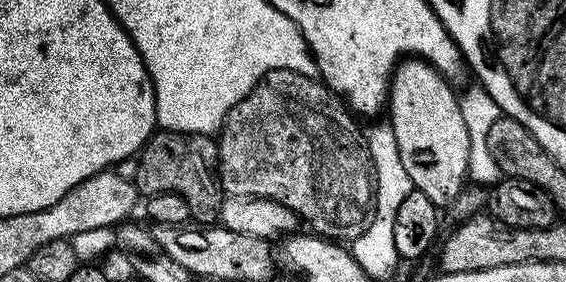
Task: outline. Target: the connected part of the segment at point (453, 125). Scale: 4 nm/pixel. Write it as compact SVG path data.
M408 57L397 64L396 70L389 84L389 96L387 99L387 125L395 132L395 144L399 148L399 160L403 160L403 168L407 171L407 176L411 180L414 190L423 192L423 196L427 196L427 200L434 202L439 208L449 206L460 192L467 185L469 178L469 153L471 152L471 140L467 136L467 124L465 123L465 113L461 110L461 99L458 91L453 91L450 79L445 78L439 73L430 62L425 62L422 58Z

